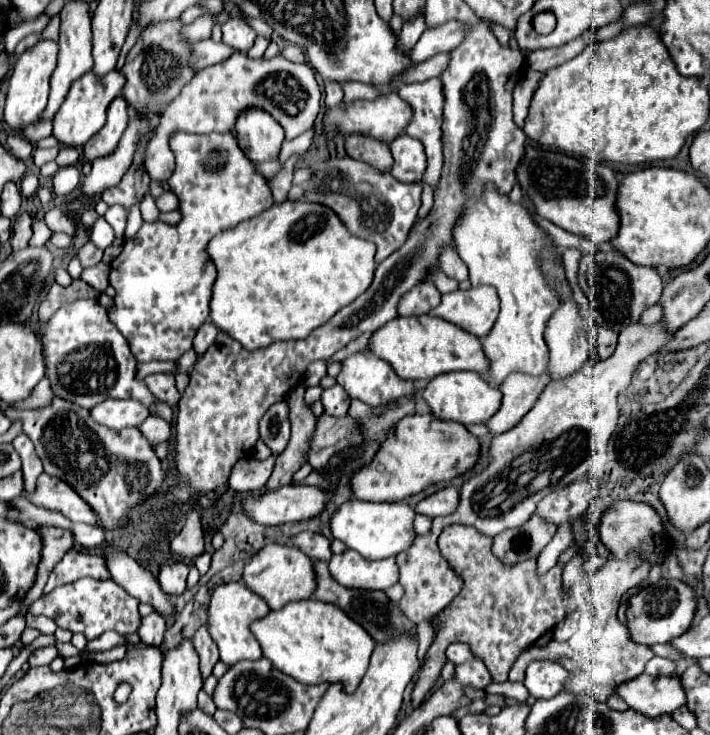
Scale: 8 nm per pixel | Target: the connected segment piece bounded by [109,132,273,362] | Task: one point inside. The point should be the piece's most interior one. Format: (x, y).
(163, 277)

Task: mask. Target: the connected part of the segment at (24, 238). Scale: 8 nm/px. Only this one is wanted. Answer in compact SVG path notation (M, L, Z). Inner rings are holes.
M19 214L15 218L15 224L13 224L13 236L11 236L11 248L13 252L15 250L23 250L29 246L29 240L31 240L31 214Z

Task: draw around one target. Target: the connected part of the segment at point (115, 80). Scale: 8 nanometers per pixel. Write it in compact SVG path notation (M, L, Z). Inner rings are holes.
M119 68L111 70L111 74L105 74L103 78L95 78L95 74L91 72L83 74L79 82L71 84L71 90L67 92L63 106L57 110L53 118L53 136L67 146L83 146L93 134L97 134L103 128L107 118L107 108L117 96L121 96L123 82L125 78Z

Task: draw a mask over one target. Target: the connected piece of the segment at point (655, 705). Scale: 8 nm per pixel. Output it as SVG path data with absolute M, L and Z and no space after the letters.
M645 672L619 684L615 688L615 696L619 696L629 708L647 716L671 714L685 704L685 692L677 676L653 678Z

